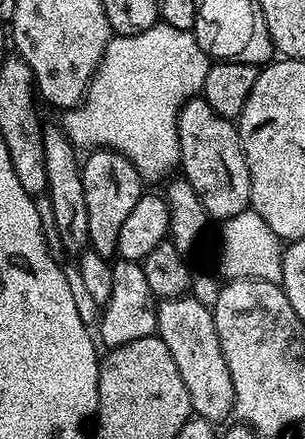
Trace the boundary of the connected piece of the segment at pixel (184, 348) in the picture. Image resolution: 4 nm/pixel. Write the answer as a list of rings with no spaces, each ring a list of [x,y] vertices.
[[[193,294],[160,301],[157,306],[156,335],[167,342],[167,350],[171,350],[175,366],[179,366],[179,374],[183,378],[183,386],[187,386],[194,413],[200,419],[210,422],[228,421],[234,415],[235,387],[220,346],[210,305],[196,300]]]

